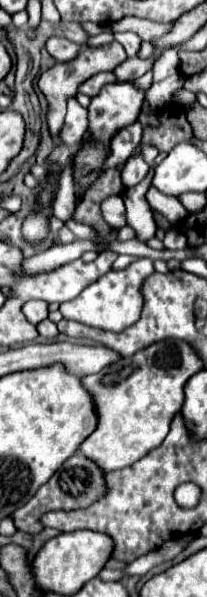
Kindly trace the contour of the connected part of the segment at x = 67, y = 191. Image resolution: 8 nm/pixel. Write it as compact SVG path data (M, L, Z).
M73 155L69 159L67 167L63 169L59 193L57 193L55 203L53 203L53 213L63 223L67 223L73 217L73 211L75 211L75 189L73 189L73 173L71 173L72 158Z

